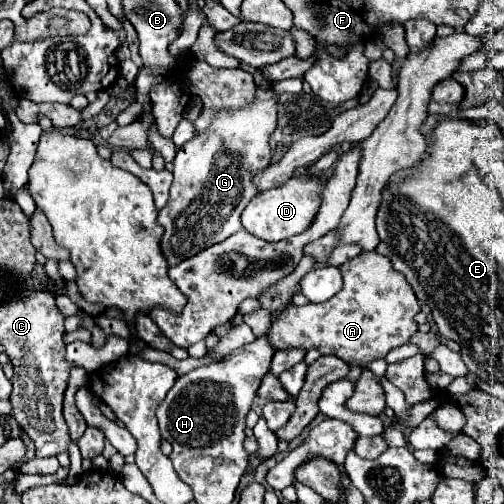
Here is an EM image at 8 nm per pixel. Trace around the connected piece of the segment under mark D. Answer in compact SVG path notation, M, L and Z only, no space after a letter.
M302 174L298 178L290 178L290 182L286 182L280 188L258 192L242 212L244 230L268 242L278 242L304 232L312 224L314 214L320 206L320 194L324 184L326 178L312 178L312 176L308 178Z

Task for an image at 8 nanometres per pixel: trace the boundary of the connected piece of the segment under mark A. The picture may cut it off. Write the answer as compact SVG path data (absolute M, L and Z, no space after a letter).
M376 250L362 252L342 264L340 272L344 286L334 298L322 304L290 304L282 310L282 318L276 318L268 330L274 350L286 350L286 346L316 348L320 354L334 354L348 364L364 368L378 358L386 358L390 350L406 344L418 332L414 316L420 312L420 302L412 286L392 268L388 258Z

